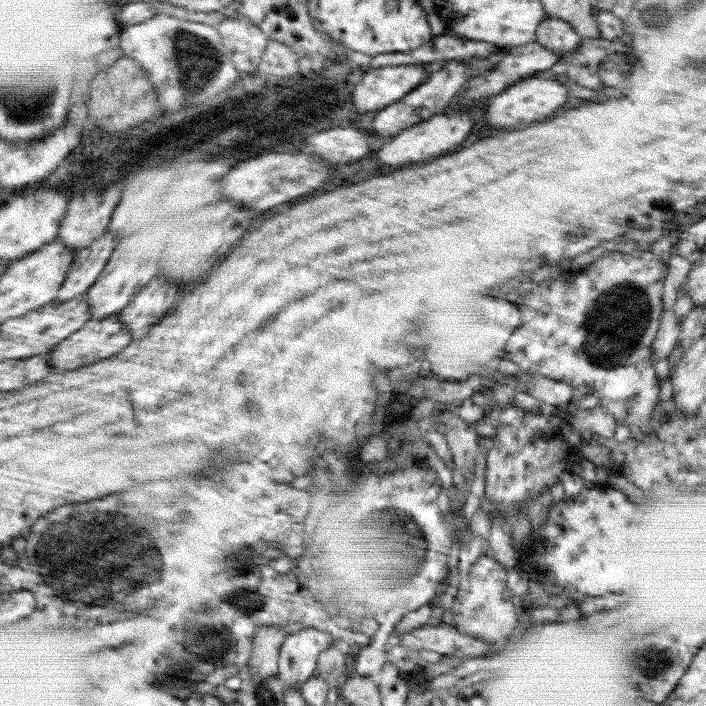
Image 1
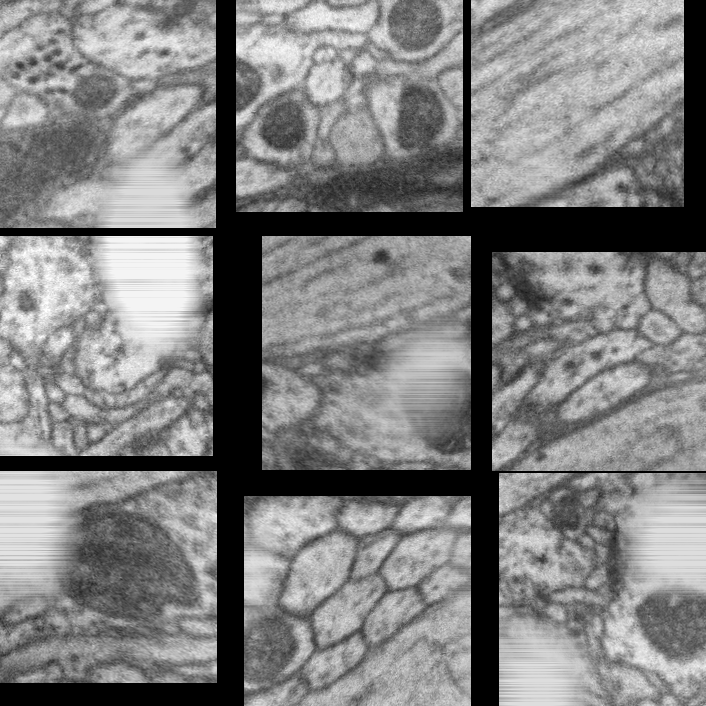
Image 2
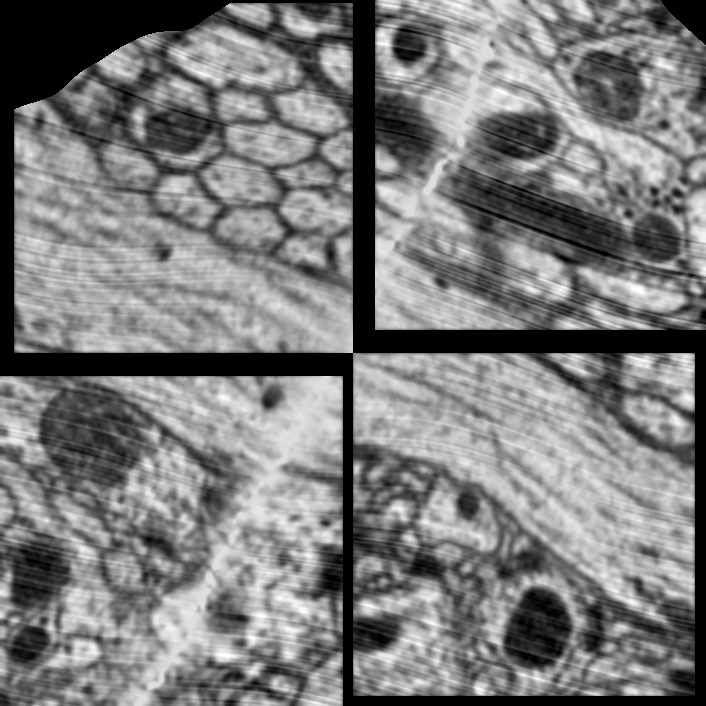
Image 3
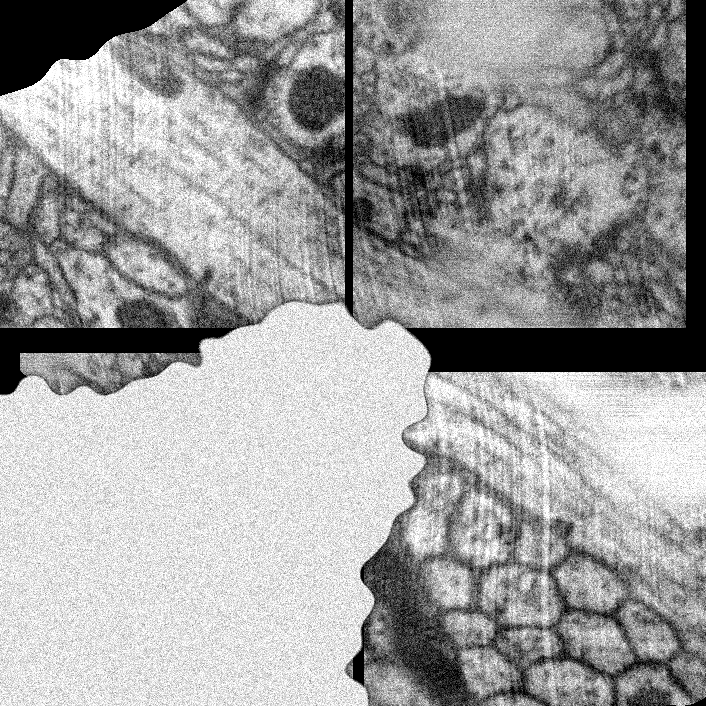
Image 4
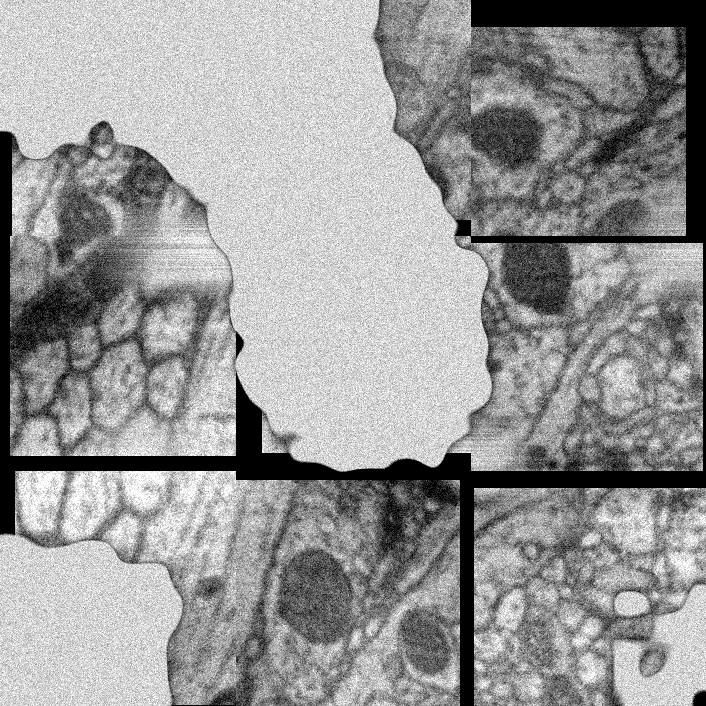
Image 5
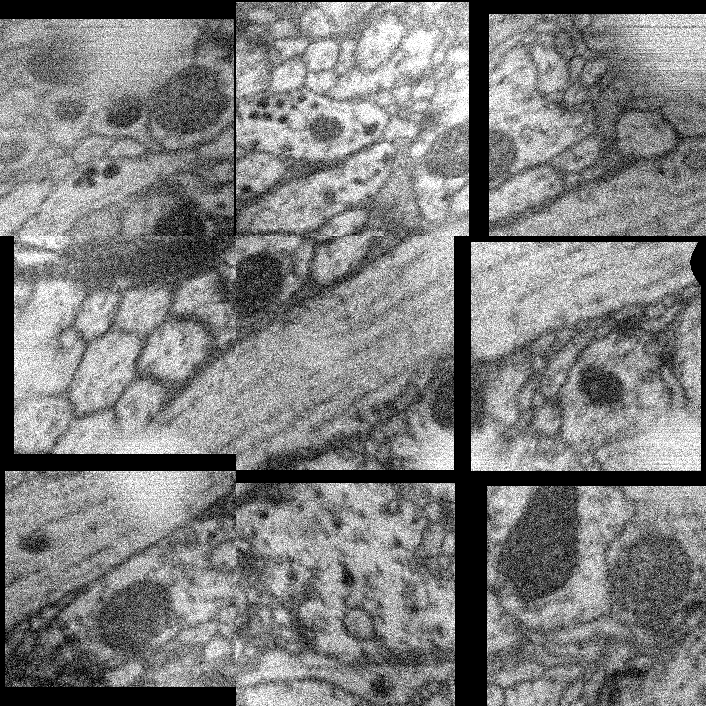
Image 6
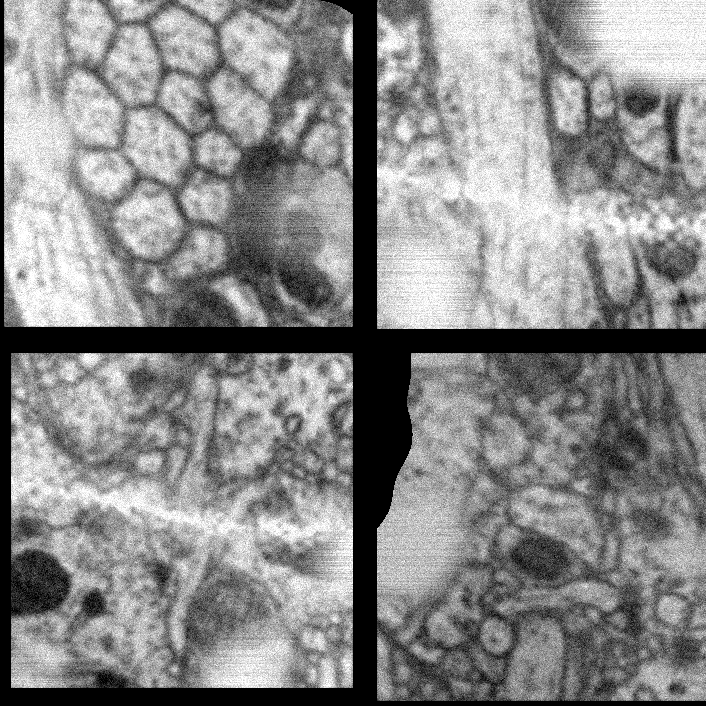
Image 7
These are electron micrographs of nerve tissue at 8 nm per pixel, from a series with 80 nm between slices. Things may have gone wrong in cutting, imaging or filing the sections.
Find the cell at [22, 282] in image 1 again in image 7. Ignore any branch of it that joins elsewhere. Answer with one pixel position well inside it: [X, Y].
[186, 46]

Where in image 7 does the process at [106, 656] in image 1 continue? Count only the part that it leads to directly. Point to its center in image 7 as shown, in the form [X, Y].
[503, 442]

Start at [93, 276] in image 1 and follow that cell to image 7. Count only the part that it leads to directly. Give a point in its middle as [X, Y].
[182, 98]

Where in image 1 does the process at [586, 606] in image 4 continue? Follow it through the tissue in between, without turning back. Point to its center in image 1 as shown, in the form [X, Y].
[97, 340]

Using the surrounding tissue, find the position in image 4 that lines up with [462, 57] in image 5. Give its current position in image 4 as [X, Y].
[270, 151]

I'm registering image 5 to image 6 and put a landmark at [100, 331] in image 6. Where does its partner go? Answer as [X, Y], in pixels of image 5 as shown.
[92, 370]

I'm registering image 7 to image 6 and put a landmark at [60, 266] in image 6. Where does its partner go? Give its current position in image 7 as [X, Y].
[284, 145]

